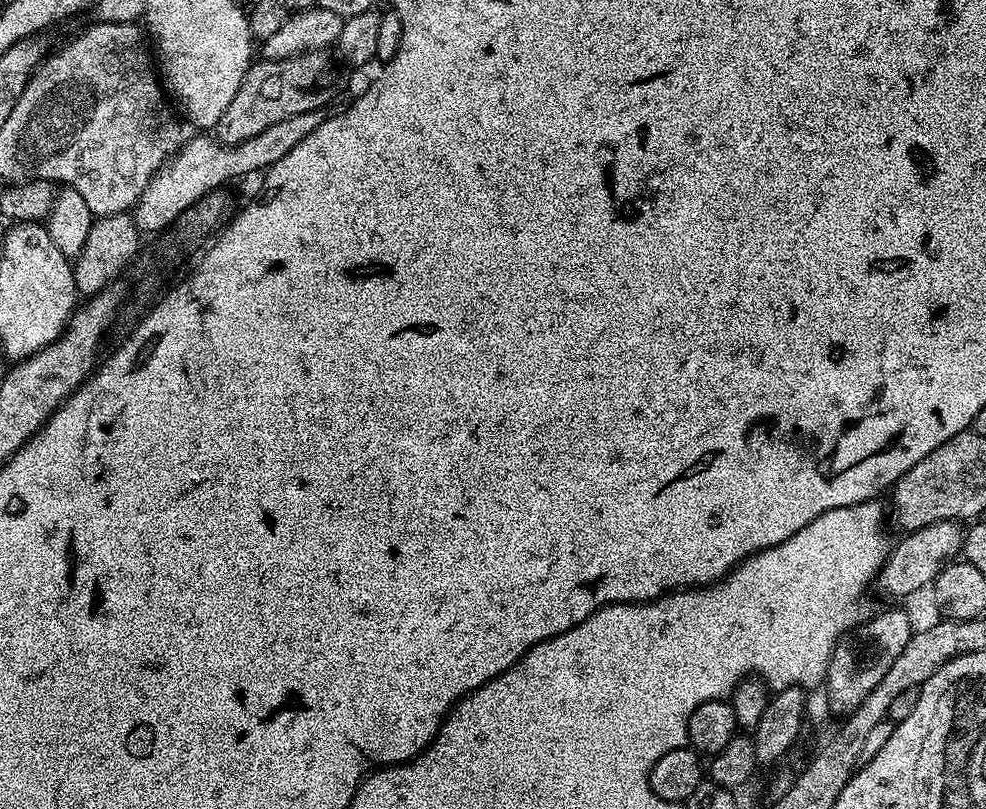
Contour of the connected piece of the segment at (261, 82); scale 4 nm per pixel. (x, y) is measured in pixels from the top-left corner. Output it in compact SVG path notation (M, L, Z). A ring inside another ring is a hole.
M327 51L304 52L289 60L265 60L253 63L234 94L234 102L226 106L222 118L214 129L215 139L221 144L241 144L256 134L262 134L274 122L286 122L306 110L327 109L328 103L336 96L336 83L340 76L336 73L337 61L328 57Z

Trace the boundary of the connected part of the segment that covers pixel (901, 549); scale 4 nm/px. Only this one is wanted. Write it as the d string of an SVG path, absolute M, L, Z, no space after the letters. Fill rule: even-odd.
M939 520L905 535L905 540L900 540L897 544L895 541L876 576L875 587L880 587L888 596L912 596L923 588L925 591L936 581L943 568L963 553L964 533L965 529L957 521Z

